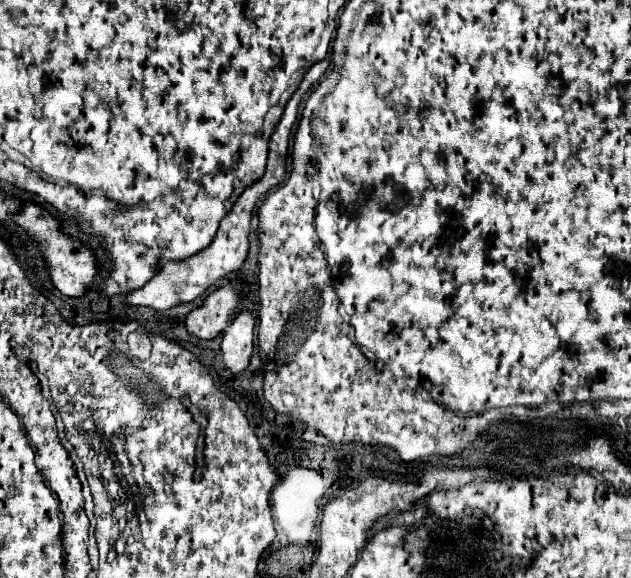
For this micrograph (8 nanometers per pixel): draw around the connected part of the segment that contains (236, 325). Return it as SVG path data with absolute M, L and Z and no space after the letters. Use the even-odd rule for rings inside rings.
M242 310L224 330L220 348L228 370L236 374L248 368L254 350L254 316L248 310Z

